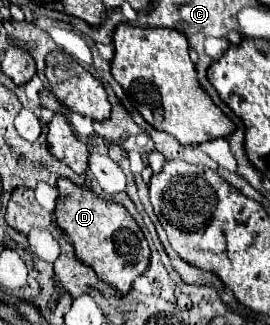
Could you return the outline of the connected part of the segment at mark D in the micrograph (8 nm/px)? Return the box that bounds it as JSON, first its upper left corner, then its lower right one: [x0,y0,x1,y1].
[57,178,151,294]

